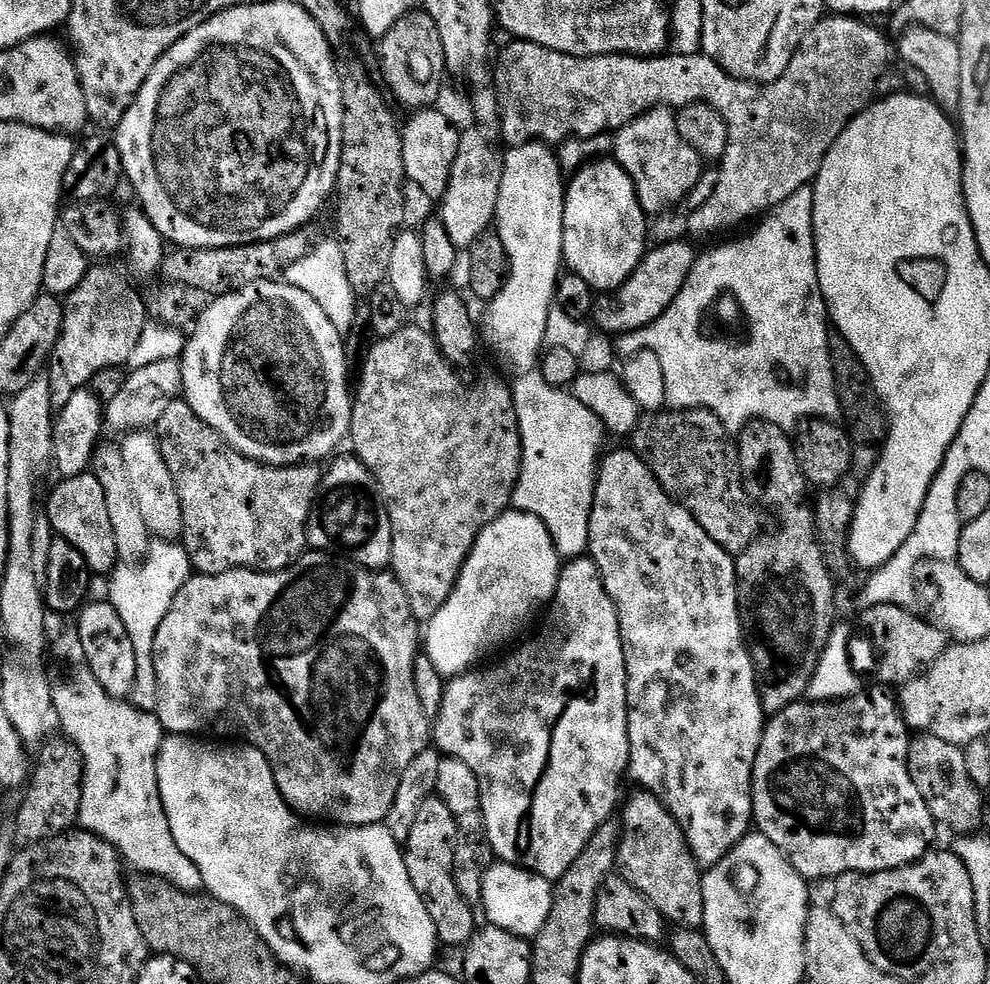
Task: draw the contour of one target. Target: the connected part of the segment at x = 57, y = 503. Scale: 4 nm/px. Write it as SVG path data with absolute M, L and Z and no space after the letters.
M85 471L80 476L61 479L61 484L51 489L52 497L48 500L48 520L52 523L55 535L61 540L70 542L86 558L89 573L107 577L118 567L120 555L114 542L114 526L110 526L110 510L106 506L106 490L102 490L102 482L91 471Z

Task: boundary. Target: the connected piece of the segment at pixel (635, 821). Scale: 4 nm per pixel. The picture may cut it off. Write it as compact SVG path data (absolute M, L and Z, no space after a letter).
M640 790L637 796L632 796L626 803L623 805L624 808L624 824L622 820L622 831L620 833L620 839L618 841L618 868L622 873L624 879L628 880L635 886L643 896L656 909L659 910L660 915L664 917L665 921L671 922L673 920L673 925L681 926L683 928L694 928L697 930L703 929L704 926L704 878L702 875L702 869L699 864L696 863L696 859L694 858L694 854L690 850L690 846L688 845L688 839L684 836L684 829L682 827L681 821L674 819L672 816L672 811L668 809L668 805L664 803L663 799L657 793L649 792L647 790Z

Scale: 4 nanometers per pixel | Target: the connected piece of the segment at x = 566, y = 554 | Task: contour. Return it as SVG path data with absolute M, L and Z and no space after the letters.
M543 371L526 372L515 377L516 384L511 385L512 397L516 403L516 413L518 414L518 426L520 427L520 437L522 438L522 466L520 467L520 477L516 483L516 489L512 495L512 504L515 511L525 512L531 516L537 516L546 526L548 533L552 535L552 541L556 543L556 551L564 558L580 558L588 552L588 531L590 530L590 514L592 513L592 499L596 493L596 477L598 475L598 461L601 459L602 451L600 447L604 444L604 436L606 437L606 429L604 423L598 418L598 414L594 414L594 410L590 410L586 406L582 406L582 402L578 402L571 391L555 388L550 386L550 382L544 377Z

